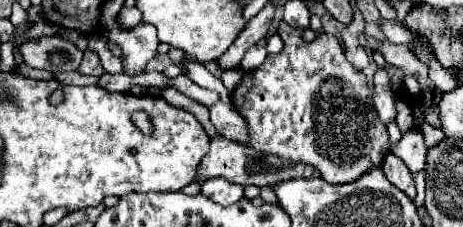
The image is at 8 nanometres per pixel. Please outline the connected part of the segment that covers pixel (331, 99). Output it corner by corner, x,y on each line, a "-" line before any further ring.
287,23
279,25
279,37
285,43
283,51
279,55
269,55
259,69
243,73
239,87
231,93
233,109
247,123
249,147
313,165
315,171
331,185
353,183
371,167
379,167
383,157
389,153
389,135
373,107
373,97
363,71
357,71
347,61
341,43
333,43
331,39
321,43
321,37
305,43
301,39
301,31
287,27

